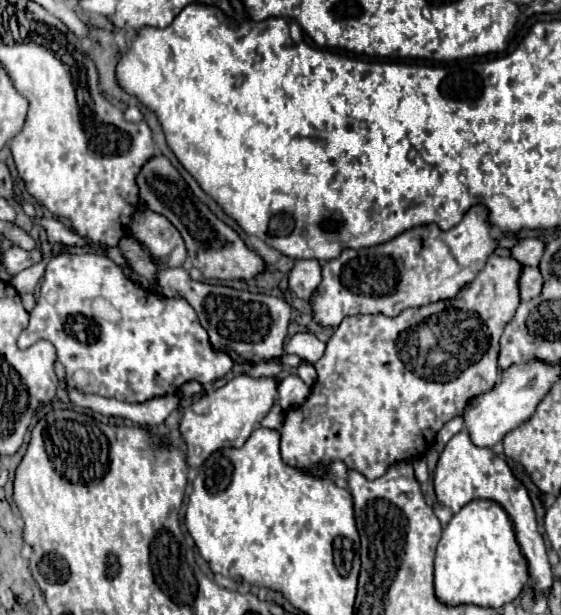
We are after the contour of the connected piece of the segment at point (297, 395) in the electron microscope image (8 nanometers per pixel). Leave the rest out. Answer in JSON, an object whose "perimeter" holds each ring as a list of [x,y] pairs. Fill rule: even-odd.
{"perimeter":[[[288,376],[278,384],[278,404],[282,408],[298,408],[300,404],[304,404],[308,394],[310,388],[298,376]]]}

